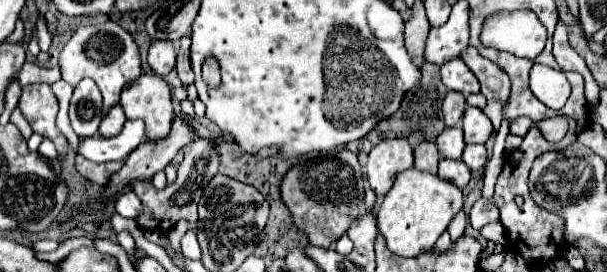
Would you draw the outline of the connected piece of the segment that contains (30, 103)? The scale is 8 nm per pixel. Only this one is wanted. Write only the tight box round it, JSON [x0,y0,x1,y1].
[19,84,67,162]

